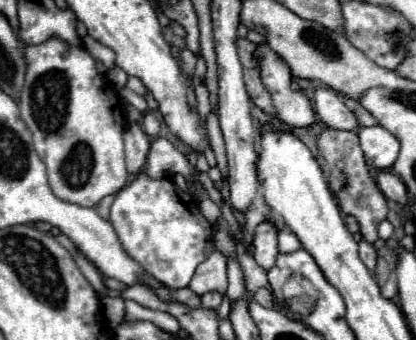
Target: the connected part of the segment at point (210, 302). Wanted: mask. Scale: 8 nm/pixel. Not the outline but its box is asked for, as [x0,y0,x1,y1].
[200,291,222,309]

